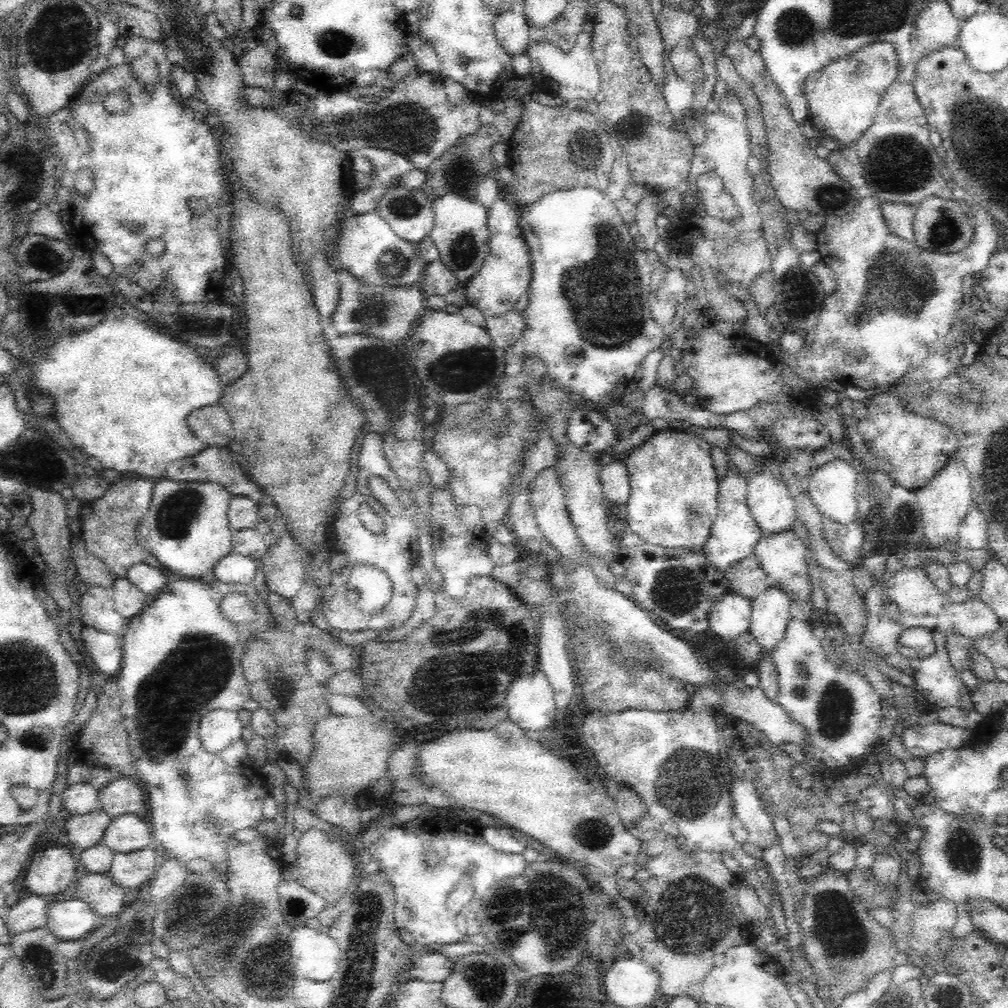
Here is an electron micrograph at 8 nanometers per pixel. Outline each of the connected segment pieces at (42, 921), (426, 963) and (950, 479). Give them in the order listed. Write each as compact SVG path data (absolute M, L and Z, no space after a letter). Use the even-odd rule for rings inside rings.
M26 896L9 908L4 908L2 915L11 936L26 930L47 927L47 915L50 902L42 896Z
M424 950L420 951L410 967L412 979L420 982L443 982L452 973L452 962L438 952L424 954Z
M952 458L924 487L916 489L923 516L924 537L933 548L942 547L948 540L957 542L960 525L973 508L973 489L966 466Z

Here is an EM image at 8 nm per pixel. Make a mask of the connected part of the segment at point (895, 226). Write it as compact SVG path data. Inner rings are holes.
M881 202L880 206L889 230L904 240L914 241L913 220L916 206L905 202Z

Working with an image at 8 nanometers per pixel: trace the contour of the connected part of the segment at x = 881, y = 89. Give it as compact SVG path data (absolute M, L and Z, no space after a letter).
M874 41L870 42L870 44L862 45L859 49L854 50L854 52L851 52L850 54L844 54L843 57L836 58L835 61L829 62L821 69L808 74L806 80L804 80L805 84L803 90L808 103L809 122L821 132L822 137L830 135L833 139L837 138L839 142L842 142L843 146L853 147L854 143L863 135L863 132L872 124L882 96L884 96L886 90L888 90L888 88L897 80L899 66L899 56L896 54L895 46L891 42Z

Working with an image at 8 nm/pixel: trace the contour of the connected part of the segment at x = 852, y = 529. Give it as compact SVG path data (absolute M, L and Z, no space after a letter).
M823 517L822 535L824 535L824 541L828 543L828 547L841 561L854 565L860 560L862 542L864 542L862 520L841 525L839 522Z

